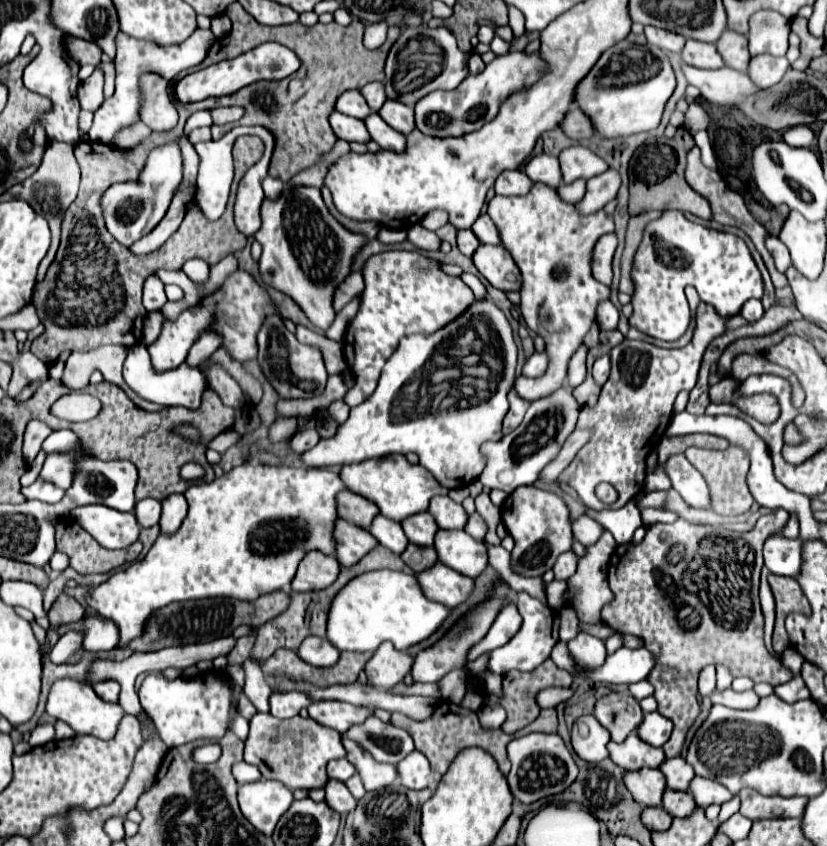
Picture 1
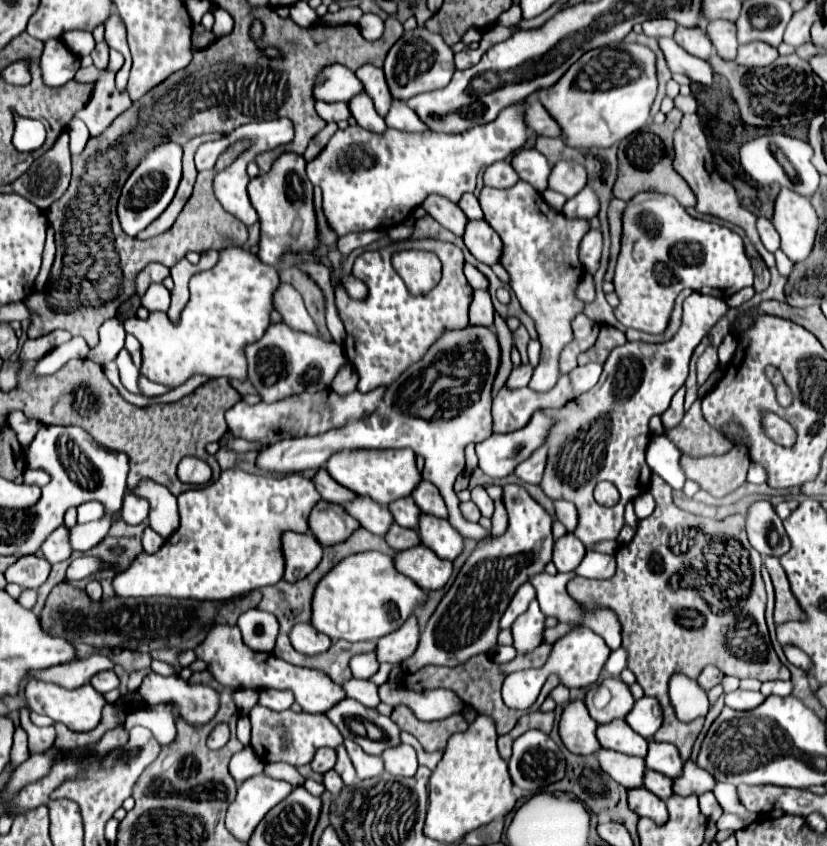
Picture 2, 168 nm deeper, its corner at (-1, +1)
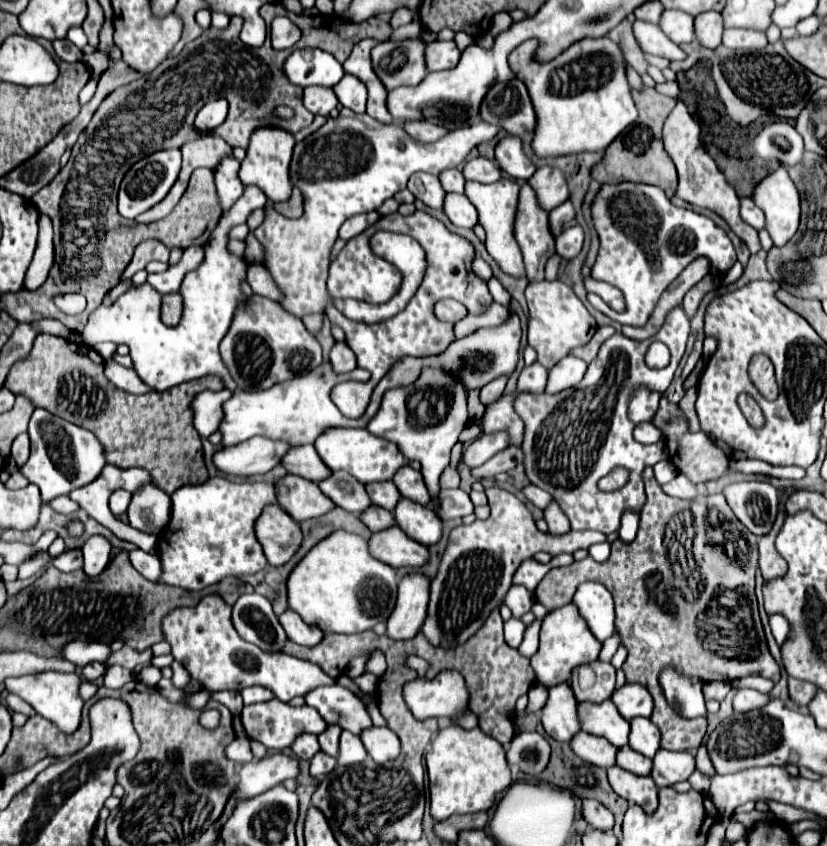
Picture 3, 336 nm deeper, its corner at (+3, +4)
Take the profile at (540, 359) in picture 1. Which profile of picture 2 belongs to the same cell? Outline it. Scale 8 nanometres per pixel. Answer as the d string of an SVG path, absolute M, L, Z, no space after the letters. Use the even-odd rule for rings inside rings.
M522 364L522 366L514 368L510 378L508 378L508 382L506 382L506 386L510 386L510 388L524 388L524 386L528 386L528 382L532 378L532 370L534 370L532 364Z

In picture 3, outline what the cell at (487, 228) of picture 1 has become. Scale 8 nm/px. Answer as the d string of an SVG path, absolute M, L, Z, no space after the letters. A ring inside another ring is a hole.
M448 169L440 177L440 183L444 191L454 191L454 193L464 193L464 175L460 169Z

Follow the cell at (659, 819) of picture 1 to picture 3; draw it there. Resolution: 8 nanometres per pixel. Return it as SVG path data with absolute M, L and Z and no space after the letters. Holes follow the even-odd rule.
M618 765L608 767L606 773L608 773L608 781L612 789L620 797L644 807L646 813L652 813L658 807L658 787L652 783L652 777L632 775L630 771L624 771Z

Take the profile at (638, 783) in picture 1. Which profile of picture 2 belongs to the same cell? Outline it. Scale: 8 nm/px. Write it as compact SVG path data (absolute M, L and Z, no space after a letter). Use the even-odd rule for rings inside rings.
M604 748L596 756L600 760L602 770L606 774L610 774L626 790L644 788L644 774L648 770L644 766L644 758L634 758L634 756L618 754L614 750L604 750Z

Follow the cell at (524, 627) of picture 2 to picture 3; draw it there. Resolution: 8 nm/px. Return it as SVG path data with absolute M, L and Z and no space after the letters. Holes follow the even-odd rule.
M512 585L512 587L508 589L508 595L506 595L506 599L504 599L504 605L510 607L510 611L512 611L514 617L520 617L520 615L524 615L526 611L530 611L534 599L536 599L534 593L530 593L526 587Z

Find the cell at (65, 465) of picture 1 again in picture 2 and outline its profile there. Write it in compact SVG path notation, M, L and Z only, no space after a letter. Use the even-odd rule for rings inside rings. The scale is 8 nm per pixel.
M26 470L24 472L24 482L26 484L36 484L36 486L46 486L50 482L48 474L44 474L44 470Z

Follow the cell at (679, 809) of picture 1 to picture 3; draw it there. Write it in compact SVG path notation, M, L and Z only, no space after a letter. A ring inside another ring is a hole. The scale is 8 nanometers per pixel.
M618 747L616 765L630 771L630 773L636 773L636 775L650 775L652 761L644 755L632 751L632 747Z

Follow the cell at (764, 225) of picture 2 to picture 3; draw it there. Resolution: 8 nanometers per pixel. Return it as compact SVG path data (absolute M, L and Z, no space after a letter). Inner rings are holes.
M740 197L740 215L744 221L748 221L754 229L762 229L764 227L764 215L762 211L754 205L752 199Z

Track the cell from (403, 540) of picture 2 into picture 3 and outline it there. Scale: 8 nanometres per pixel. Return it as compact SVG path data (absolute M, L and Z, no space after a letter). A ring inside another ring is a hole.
M368 507L368 511L364 511L364 515L360 517L360 521L370 529L370 531L382 531L386 527L392 527L396 525L394 523L394 517L390 511L384 511L382 507Z

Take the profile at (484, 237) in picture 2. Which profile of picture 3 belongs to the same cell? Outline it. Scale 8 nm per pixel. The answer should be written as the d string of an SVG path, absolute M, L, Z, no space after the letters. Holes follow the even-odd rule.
M448 195L444 197L444 213L456 227L472 229L478 223L476 207L468 201L466 195Z

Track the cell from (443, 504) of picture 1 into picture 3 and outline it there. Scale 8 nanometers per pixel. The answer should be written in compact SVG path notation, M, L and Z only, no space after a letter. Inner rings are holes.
M410 465L400 467L400 471L396 471L392 481L398 487L402 497L408 497L408 499L412 499L414 503L420 503L420 505L428 505L430 493L428 493L428 489L424 485L424 479L422 479L420 471L412 469Z

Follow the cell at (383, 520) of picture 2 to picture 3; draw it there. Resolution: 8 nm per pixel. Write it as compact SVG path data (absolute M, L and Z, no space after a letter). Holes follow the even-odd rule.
M334 471L330 479L320 481L318 487L320 491L324 491L324 495L328 495L334 501L334 505L354 515L360 515L366 507L372 505L364 485L352 479L352 475L348 475L346 471Z

